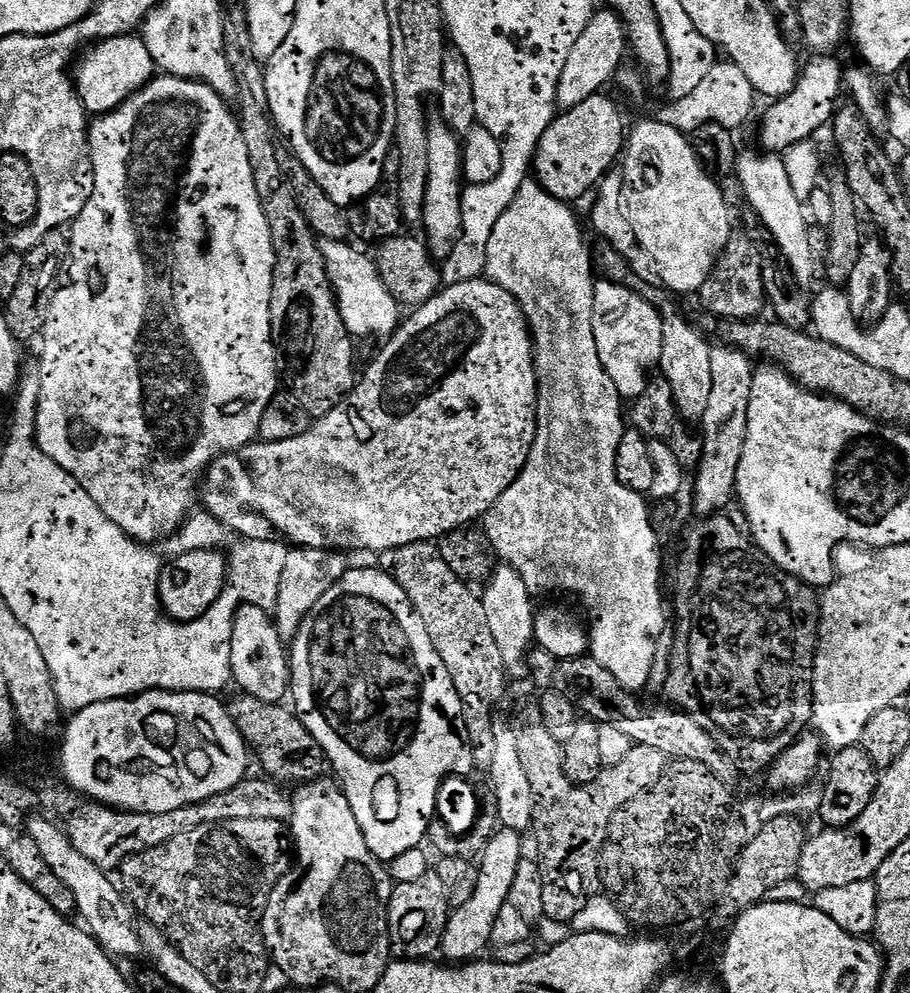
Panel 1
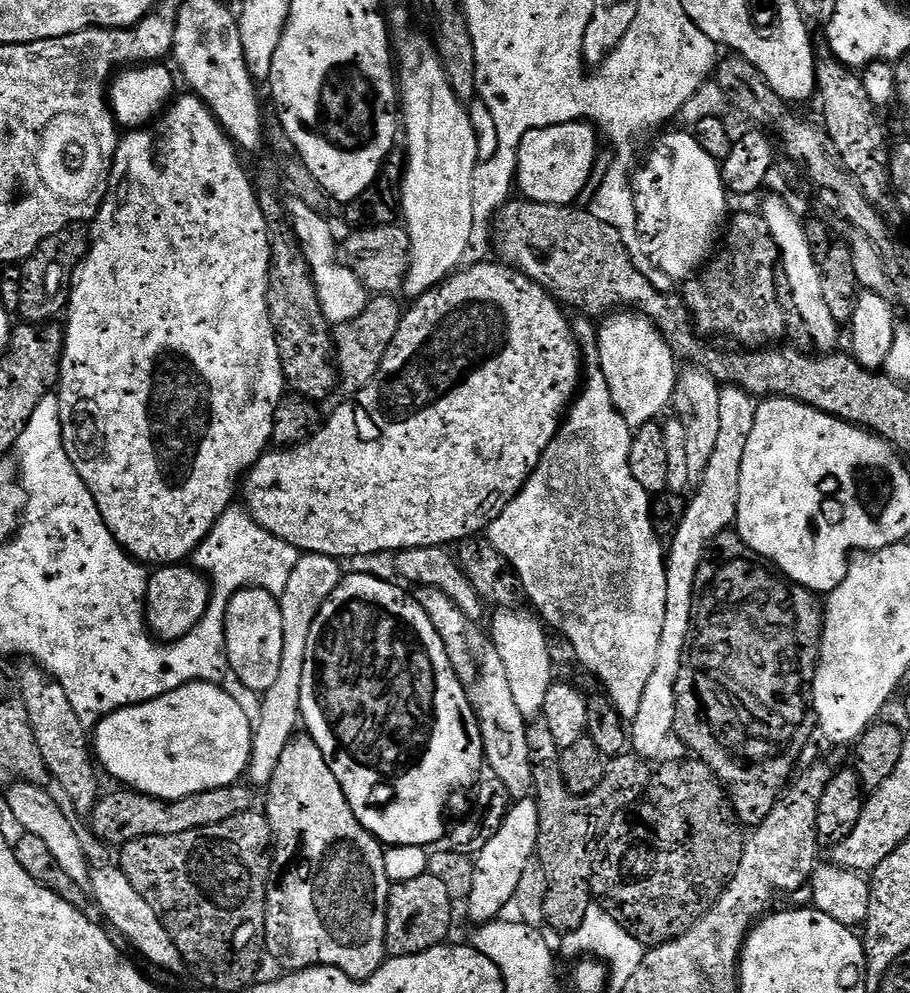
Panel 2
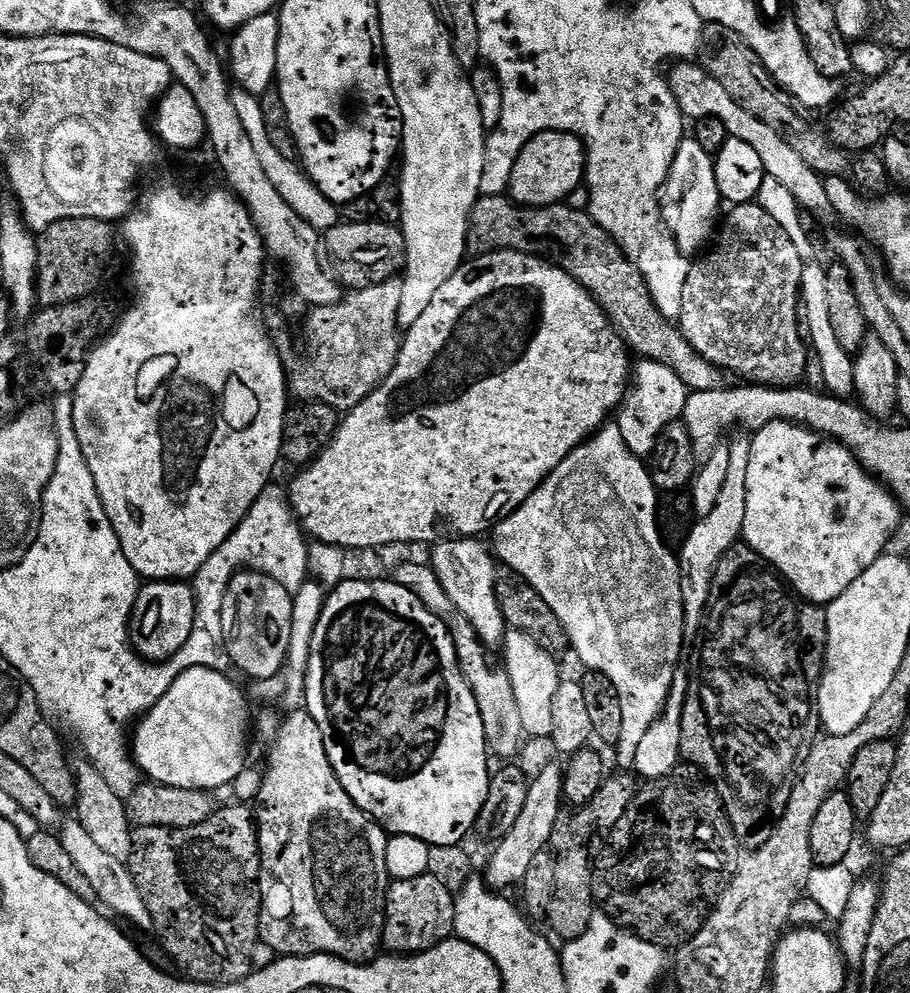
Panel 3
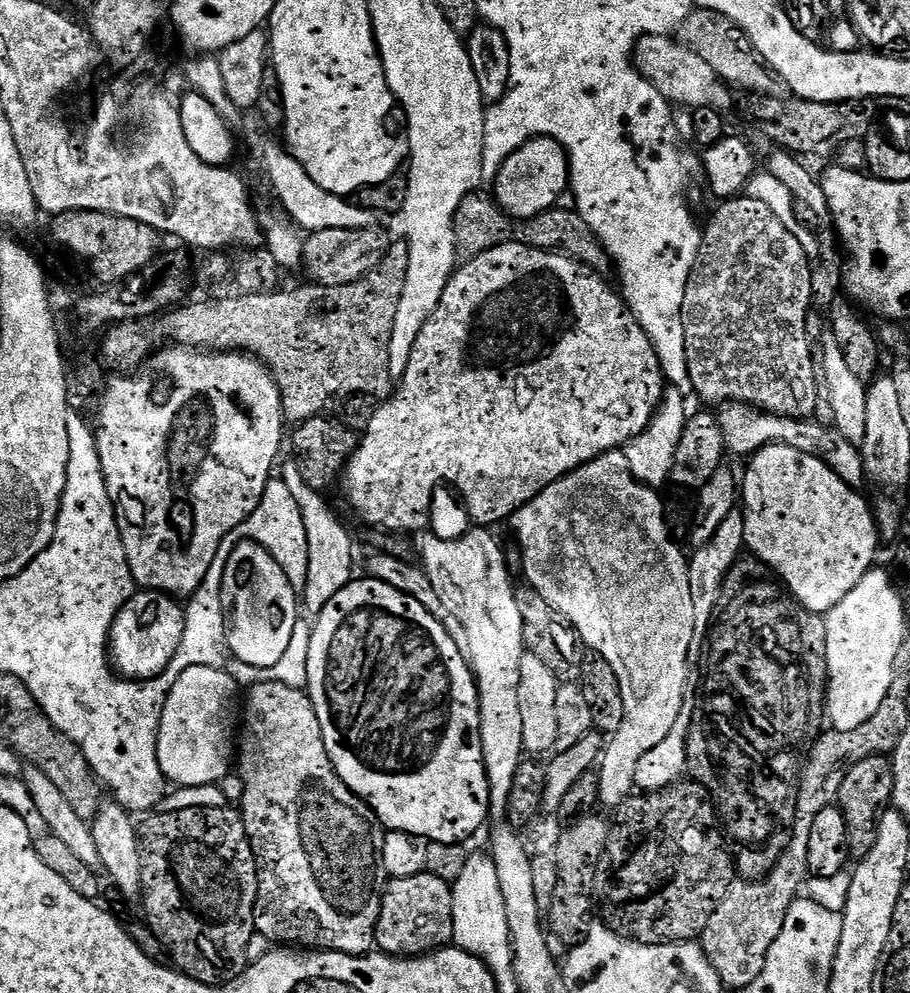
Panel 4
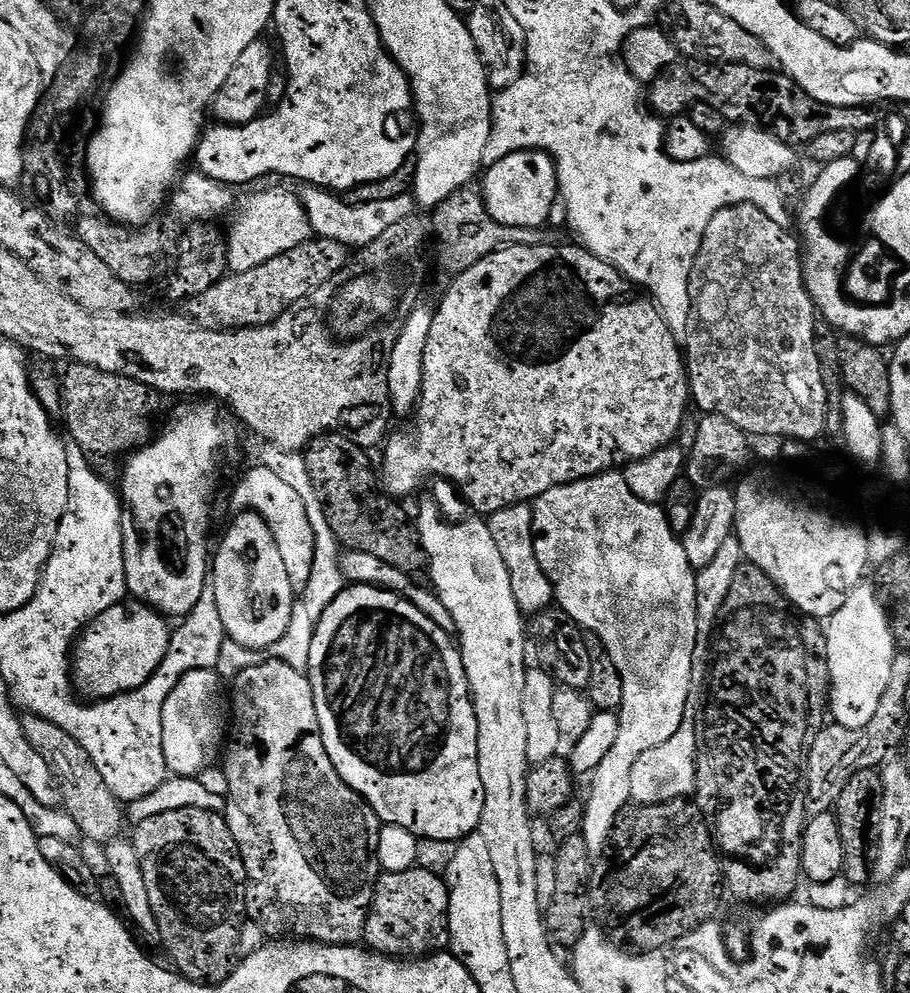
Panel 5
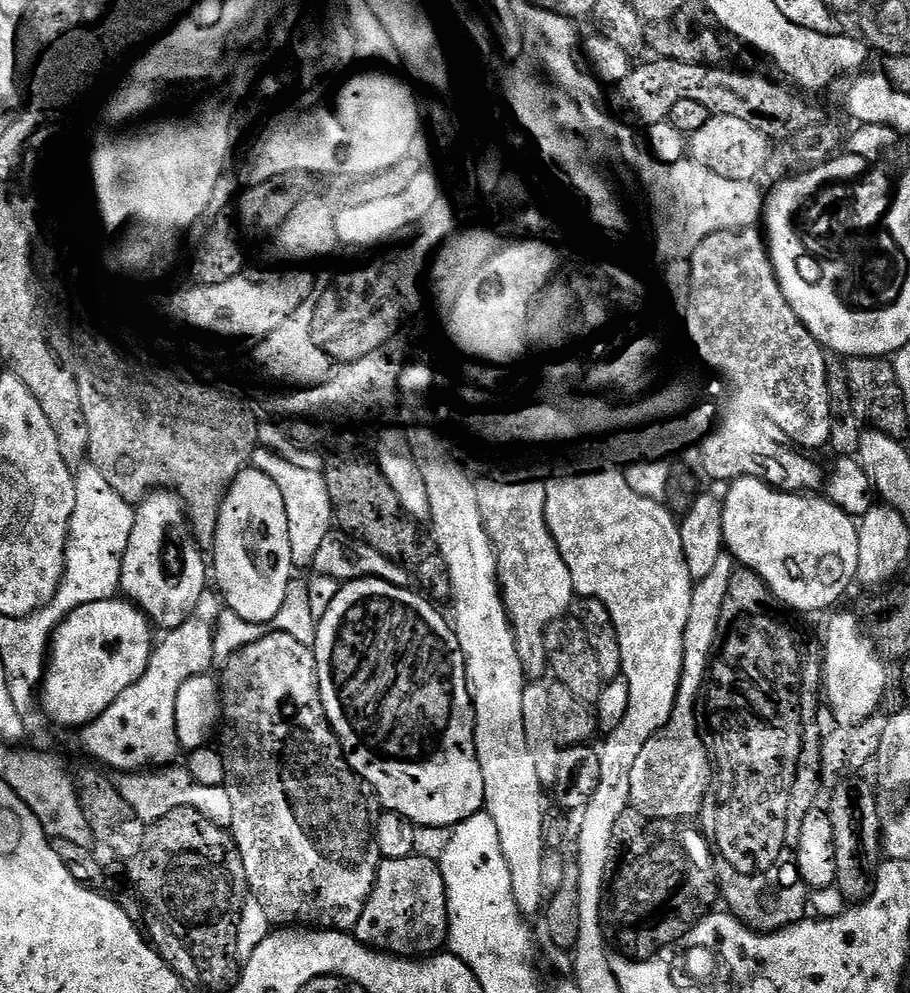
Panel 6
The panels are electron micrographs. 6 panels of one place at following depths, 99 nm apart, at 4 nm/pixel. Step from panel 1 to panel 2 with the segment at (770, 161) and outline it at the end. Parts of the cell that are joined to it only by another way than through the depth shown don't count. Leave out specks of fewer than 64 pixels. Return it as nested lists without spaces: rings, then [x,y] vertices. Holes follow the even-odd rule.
[[[768,194],[764,200],[764,205],[758,208],[759,215],[764,217],[766,226],[770,226],[770,234],[780,251],[780,264],[782,265],[782,280],[786,283],[786,290],[792,295],[794,307],[798,310],[798,315],[802,322],[806,322],[806,330],[810,330],[810,338],[813,345],[821,353],[832,354],[837,351],[836,343],[840,340],[841,325],[837,324],[830,314],[830,309],[826,306],[824,295],[822,294],[822,273],[820,264],[814,262],[814,256],[810,252],[810,244],[807,242],[806,230],[801,217],[786,206],[783,196]]]

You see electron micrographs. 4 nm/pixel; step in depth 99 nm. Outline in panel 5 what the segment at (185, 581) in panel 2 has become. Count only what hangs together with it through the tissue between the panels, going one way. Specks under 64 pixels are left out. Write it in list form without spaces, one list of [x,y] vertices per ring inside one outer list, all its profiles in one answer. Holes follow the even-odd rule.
[[[128,603],[106,609],[84,629],[75,645],[72,683],[75,691],[89,701],[108,700],[141,688],[166,658],[172,638],[169,621],[149,604]]]

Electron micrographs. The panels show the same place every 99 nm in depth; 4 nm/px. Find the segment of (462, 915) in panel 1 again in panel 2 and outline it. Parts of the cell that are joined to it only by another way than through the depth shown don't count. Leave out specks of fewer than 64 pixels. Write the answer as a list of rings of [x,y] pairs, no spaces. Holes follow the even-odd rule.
[[[535,799],[518,800],[509,807],[503,816],[501,826],[494,838],[486,842],[482,850],[474,856],[476,873],[474,886],[466,901],[468,916],[473,925],[486,924],[500,915],[502,906],[516,898],[518,881],[522,878],[522,870],[536,856],[538,834],[540,833],[540,807]]]

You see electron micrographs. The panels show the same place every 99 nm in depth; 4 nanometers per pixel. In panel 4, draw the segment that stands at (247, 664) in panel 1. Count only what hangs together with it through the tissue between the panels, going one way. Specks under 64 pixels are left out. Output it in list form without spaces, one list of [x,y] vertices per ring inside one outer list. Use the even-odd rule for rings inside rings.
[[[243,540],[237,548],[233,550],[233,553],[230,554],[229,562],[226,563],[226,570],[224,572],[224,578],[221,584],[221,602],[223,603],[225,624],[227,628],[227,644],[229,653],[235,659],[246,662],[246,664],[251,664],[252,666],[258,666],[260,669],[273,667],[276,663],[284,662],[286,648],[290,645],[290,638],[293,637],[295,622],[298,619],[298,613],[296,613],[296,602],[298,606],[298,595],[291,588],[291,584],[287,580],[287,574],[283,572],[282,566],[275,561],[275,559],[263,548],[263,546],[255,544],[250,540]]]

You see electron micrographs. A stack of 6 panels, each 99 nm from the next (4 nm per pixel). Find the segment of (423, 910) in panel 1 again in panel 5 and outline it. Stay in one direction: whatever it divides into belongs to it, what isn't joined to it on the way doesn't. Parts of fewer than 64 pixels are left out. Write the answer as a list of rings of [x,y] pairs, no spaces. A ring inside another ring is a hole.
[[[419,867],[401,872],[384,872],[376,881],[376,893],[372,899],[372,907],[368,909],[363,943],[371,951],[380,953],[381,956],[393,958],[423,958],[429,953],[443,953],[450,944],[448,939],[449,910],[448,886],[443,875],[436,875],[430,870]]]

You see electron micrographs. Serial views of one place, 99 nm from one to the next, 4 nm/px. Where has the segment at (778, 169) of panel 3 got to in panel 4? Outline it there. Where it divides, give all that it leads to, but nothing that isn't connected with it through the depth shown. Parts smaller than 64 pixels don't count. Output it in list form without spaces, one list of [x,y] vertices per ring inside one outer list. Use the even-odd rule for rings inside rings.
[[[671,35],[643,36],[636,43],[634,63],[636,68],[647,80],[666,98],[669,104],[679,106],[685,110],[693,108],[713,108],[727,113],[732,104],[729,85],[721,80],[710,67],[710,62],[702,62],[694,50]]]

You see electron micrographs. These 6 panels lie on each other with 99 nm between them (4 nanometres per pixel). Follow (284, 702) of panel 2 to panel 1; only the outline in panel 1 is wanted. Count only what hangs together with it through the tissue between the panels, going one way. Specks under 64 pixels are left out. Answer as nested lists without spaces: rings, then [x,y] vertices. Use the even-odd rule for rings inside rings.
[[[293,547],[283,571],[281,589],[274,611],[276,629],[285,638],[295,637],[304,620],[318,606],[322,594],[330,590],[349,570],[345,553],[331,548],[297,548]]]

